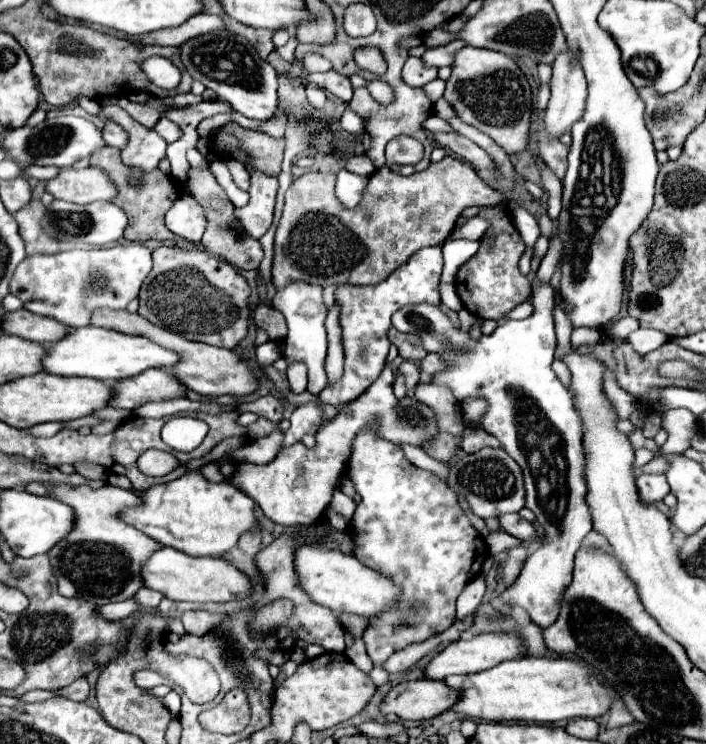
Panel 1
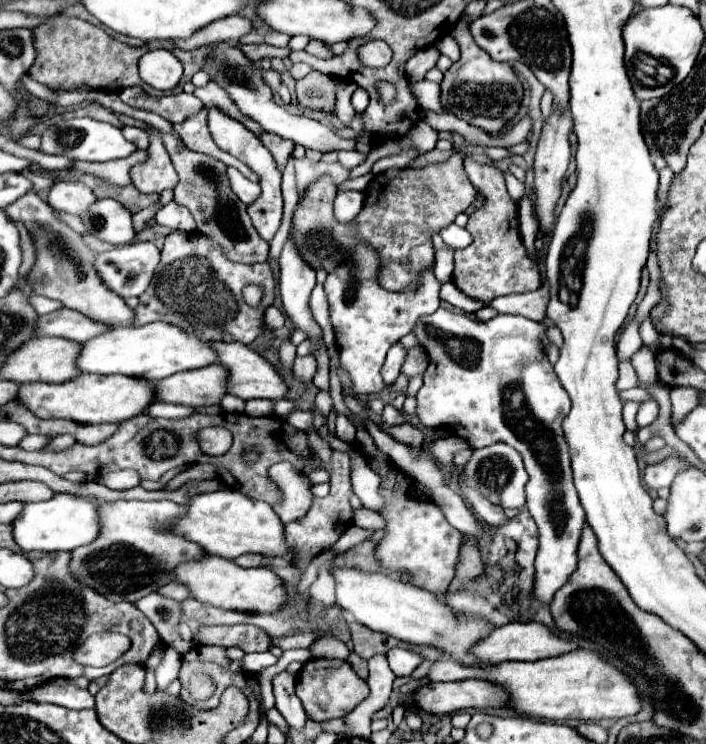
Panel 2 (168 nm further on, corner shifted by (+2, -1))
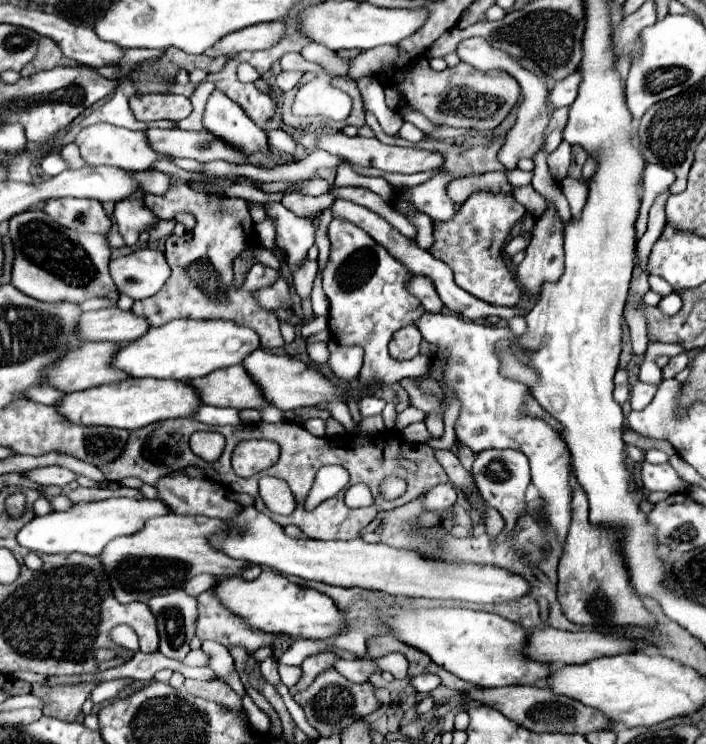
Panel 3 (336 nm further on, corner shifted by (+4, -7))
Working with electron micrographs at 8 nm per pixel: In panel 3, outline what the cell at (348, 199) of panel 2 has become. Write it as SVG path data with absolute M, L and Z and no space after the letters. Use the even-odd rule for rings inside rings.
M333 218L329 224L331 256L323 270L323 290L329 298L329 330L339 344L357 344L365 350L359 382L365 388L391 386L403 378L419 378L429 372L429 358L415 356L409 362L393 360L387 344L399 328L417 324L425 308L405 290L409 270L397 262L381 244L349 220Z

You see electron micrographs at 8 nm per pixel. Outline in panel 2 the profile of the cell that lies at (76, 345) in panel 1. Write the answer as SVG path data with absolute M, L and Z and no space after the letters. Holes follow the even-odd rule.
M151 322L147 326L115 326L111 332L101 334L87 342L79 356L79 368L93 374L125 374L125 376L145 376L151 380L161 380L171 374L195 368L205 368L215 364L217 352L209 342L199 340L197 334L185 332L175 324Z

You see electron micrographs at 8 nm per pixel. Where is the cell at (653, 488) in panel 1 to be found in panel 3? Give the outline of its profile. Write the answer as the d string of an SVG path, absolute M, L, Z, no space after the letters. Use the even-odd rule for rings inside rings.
M643 462L643 486L649 492L661 490L667 494L675 494L675 492L689 488L689 484L683 478L679 478L679 474L675 472L675 468L669 462L657 464L657 466Z

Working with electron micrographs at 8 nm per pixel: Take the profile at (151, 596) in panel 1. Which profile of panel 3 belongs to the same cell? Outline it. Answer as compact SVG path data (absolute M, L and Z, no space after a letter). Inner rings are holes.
M197 576L197 578L193 578L193 580L189 580L185 584L185 592L189 592L191 596L199 596L201 592L211 590L213 584L215 584L215 578L213 576Z

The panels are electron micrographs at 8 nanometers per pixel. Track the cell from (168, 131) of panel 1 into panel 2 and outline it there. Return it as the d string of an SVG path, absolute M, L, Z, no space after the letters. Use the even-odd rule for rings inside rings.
M203 106L203 110L199 110L197 114L189 116L185 122L181 124L173 124L173 130L179 134L179 138L183 138L183 142L193 150L197 152L205 152L205 154L211 154L213 158L219 158L223 164L227 166L233 166L237 168L245 178L249 178L251 182L259 182L259 176L249 168L245 166L241 160L235 160L231 154L227 154L225 150L221 150L211 134L209 134L209 128L207 128L207 108Z

